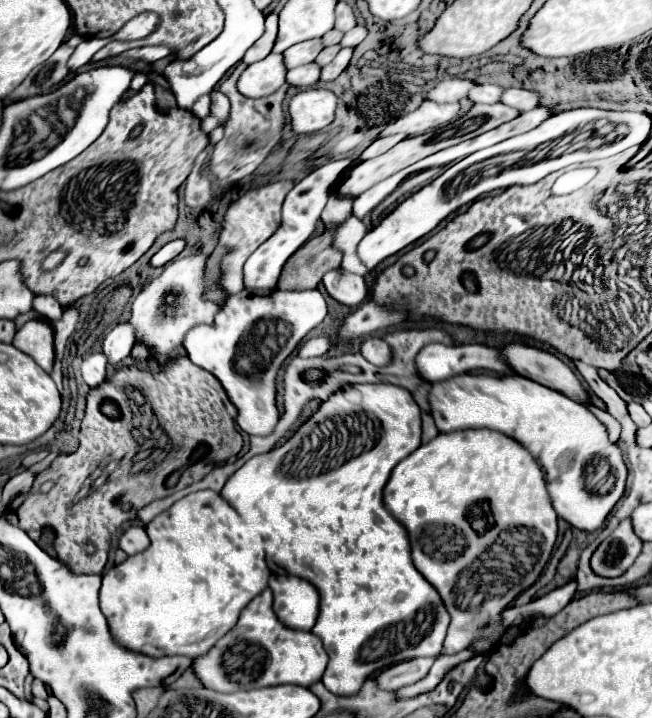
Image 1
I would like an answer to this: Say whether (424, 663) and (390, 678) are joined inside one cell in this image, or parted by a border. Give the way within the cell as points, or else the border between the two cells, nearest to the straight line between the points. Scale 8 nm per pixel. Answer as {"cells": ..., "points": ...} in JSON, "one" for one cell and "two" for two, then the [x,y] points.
{"cells":"one","points":[[389,675]]}

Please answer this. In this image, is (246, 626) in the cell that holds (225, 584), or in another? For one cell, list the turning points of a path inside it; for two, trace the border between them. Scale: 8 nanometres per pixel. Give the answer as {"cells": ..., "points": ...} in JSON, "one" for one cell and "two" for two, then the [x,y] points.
{"cells":"two","points":[[192,659],[203,656],[203,653],[213,648],[214,644],[222,636],[225,636],[229,629],[236,625],[246,604],[268,587]]}

